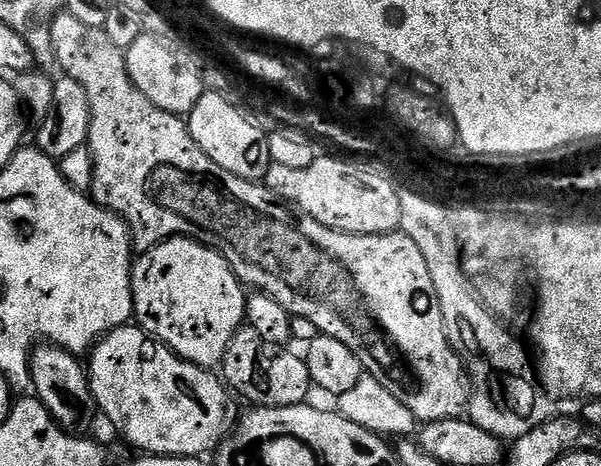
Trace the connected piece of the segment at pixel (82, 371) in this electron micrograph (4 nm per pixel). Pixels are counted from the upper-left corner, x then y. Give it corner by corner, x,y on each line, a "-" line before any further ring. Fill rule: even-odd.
38,345
29,356
29,383
32,394
45,407
50,420
66,433
76,432
77,426
89,415
93,394
89,388
89,376
82,360
61,347

